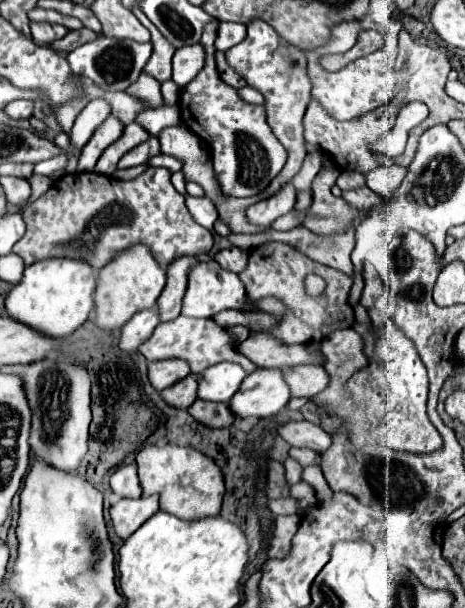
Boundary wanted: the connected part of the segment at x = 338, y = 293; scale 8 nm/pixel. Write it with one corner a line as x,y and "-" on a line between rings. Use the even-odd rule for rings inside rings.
267,242
249,252
249,264
239,274
247,288
247,296
255,302
265,296
277,296
285,302
287,312
281,316
281,324
271,330
271,334
279,336
285,344
309,344
309,342
321,342
335,330
353,328
357,324
353,308
349,304
349,290
353,284
353,278
347,274
341,274
335,268
323,266
319,262
313,262
299,250
291,248
283,242
-
309,272
319,274
327,282
327,290
321,296
309,296
305,292
305,276

